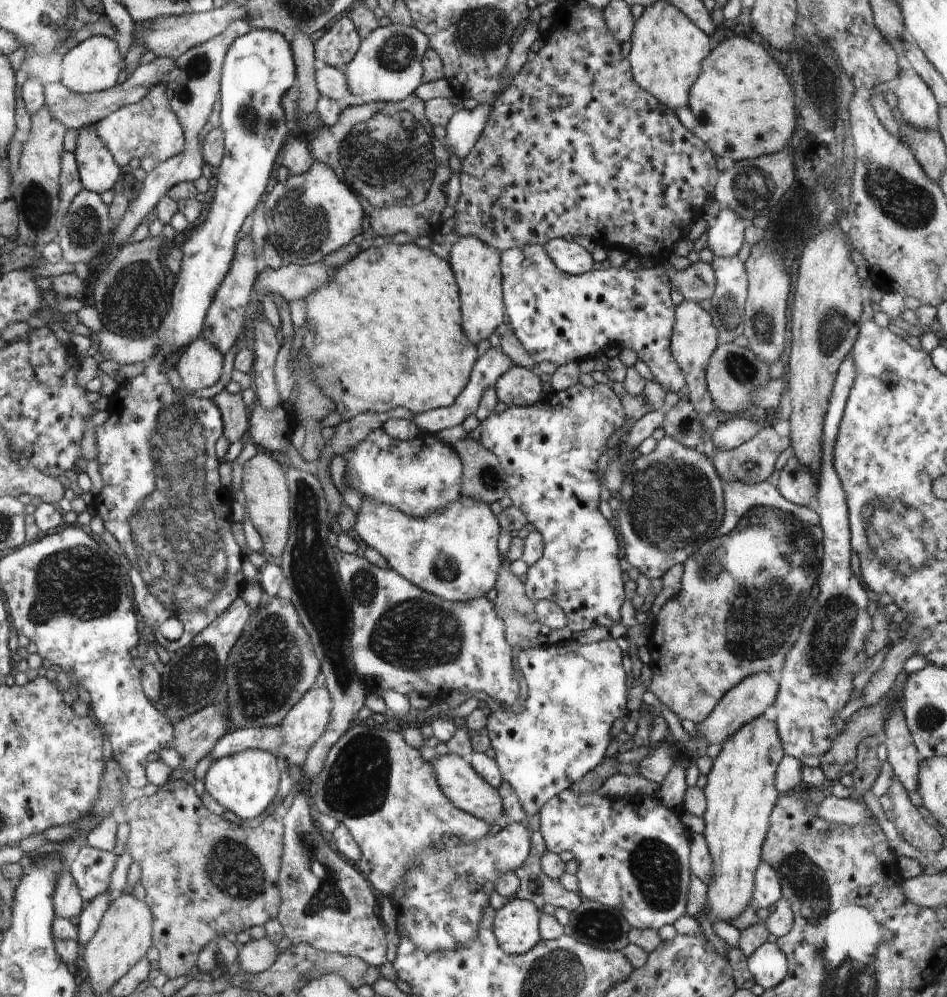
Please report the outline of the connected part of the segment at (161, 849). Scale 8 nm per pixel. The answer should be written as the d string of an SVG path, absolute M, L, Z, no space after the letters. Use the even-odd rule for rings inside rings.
M177 779L159 786L157 792L151 796L143 795L129 801L125 806L124 816L126 816L130 825L126 848L130 851L132 860L141 864L140 880L146 891L145 903L153 909L154 946L156 946L159 954L159 958L155 963L164 976L168 976L169 979L178 978L182 975L189 977L192 966L197 964L200 952L214 939L222 938L222 936L234 937L242 930L248 930L252 926L262 926L268 920L278 916L281 906L280 872L284 862L284 820L281 811L268 815L255 828L238 825L220 815L208 812L202 806L202 800L196 796L194 788L187 781L184 782L184 779Z

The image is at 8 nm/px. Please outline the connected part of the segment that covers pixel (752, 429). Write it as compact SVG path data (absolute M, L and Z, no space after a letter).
M732 418L720 423L716 431L712 431L715 448L731 449L753 439L760 432L760 424L752 419Z

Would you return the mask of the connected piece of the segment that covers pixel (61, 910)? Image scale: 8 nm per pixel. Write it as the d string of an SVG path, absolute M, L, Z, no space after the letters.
M69 870L62 871L58 879L56 895L54 895L57 918L71 920L76 923L84 910L86 903Z

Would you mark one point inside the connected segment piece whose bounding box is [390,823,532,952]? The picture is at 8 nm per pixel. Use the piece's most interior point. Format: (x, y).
(440, 907)

